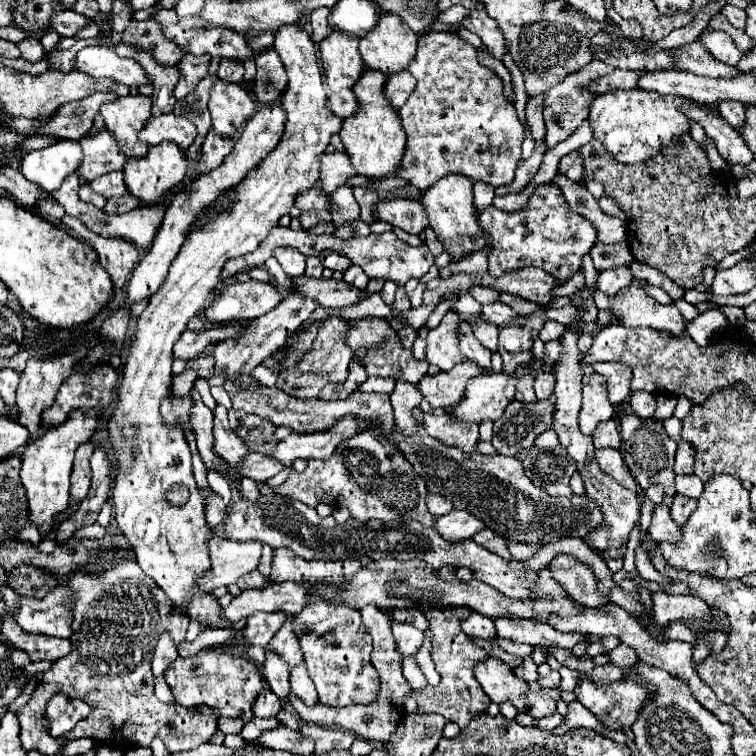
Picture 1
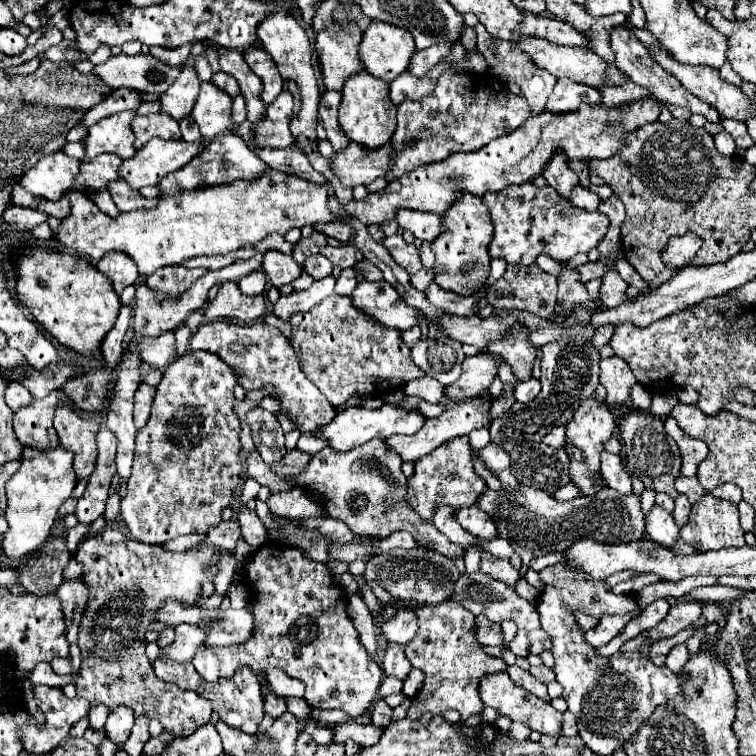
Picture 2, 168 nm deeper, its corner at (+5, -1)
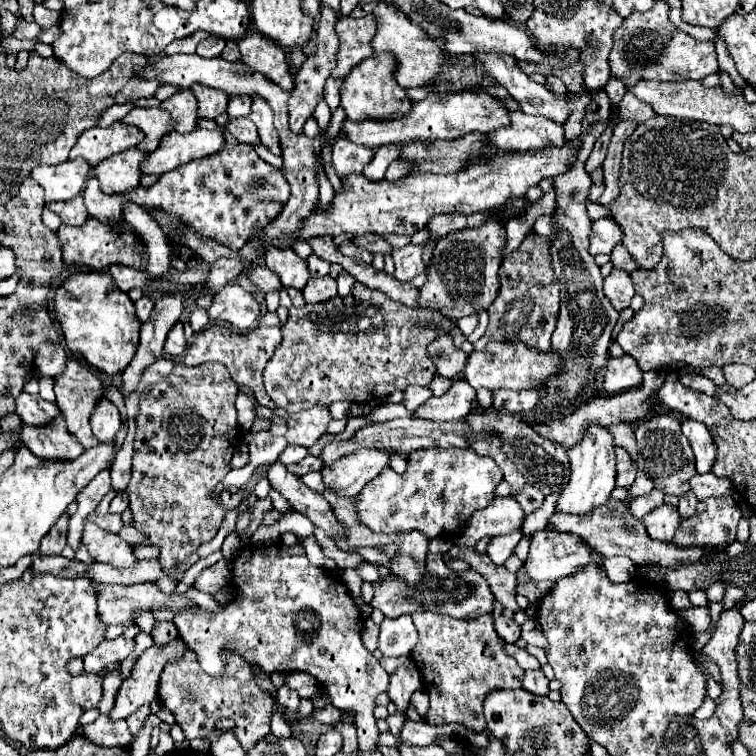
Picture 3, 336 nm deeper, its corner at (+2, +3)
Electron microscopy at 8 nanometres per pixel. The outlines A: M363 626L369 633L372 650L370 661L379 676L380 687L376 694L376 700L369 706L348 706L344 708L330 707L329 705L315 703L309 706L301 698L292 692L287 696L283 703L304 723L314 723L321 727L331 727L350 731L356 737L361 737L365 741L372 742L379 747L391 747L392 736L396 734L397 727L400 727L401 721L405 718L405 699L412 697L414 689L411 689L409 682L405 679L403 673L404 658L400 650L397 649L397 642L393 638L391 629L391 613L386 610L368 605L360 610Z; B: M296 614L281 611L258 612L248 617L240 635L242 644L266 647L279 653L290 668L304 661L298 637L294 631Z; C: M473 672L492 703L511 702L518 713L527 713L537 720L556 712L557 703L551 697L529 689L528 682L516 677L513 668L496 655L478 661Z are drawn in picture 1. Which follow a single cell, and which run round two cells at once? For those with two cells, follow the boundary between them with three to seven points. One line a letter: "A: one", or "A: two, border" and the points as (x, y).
A: one
B: two, border (288, 614), (268, 642), (268, 645)
C: one

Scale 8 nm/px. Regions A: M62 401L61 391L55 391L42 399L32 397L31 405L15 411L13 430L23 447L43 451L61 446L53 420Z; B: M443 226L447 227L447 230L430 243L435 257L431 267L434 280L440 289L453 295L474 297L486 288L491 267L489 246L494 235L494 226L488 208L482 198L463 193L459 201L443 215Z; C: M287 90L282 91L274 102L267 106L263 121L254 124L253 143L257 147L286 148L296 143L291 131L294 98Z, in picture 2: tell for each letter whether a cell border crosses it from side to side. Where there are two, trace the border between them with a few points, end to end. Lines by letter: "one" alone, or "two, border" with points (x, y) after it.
A: one
B: one
C: one

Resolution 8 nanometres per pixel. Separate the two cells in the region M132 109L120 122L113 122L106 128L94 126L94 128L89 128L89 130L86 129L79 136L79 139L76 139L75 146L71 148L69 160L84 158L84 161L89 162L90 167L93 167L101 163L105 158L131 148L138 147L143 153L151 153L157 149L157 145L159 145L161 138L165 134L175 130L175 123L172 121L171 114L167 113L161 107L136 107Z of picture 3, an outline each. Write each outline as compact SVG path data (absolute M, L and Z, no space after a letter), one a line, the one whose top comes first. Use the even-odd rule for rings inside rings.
M153 107L132 108L122 121L124 124L137 126L144 133L144 140L139 143L138 149L143 153L151 153L165 134L175 130L175 123L171 114L165 110Z
M123 121L113 122L106 128L94 126L86 129L79 139L76 139L75 146L69 153L69 160L84 158L84 161L93 167L118 152L138 147L142 140L143 131L137 126L124 124Z

